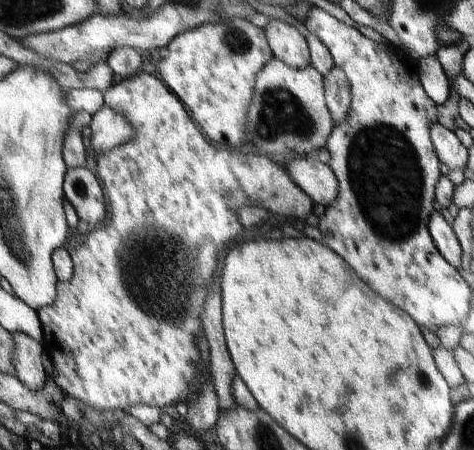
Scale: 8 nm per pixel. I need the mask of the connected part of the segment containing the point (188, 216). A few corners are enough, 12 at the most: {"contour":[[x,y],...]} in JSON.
{"contour":[[149,74],[102,93],[111,222],[40,309],[66,393],[187,401],[241,205],[314,202]]}

